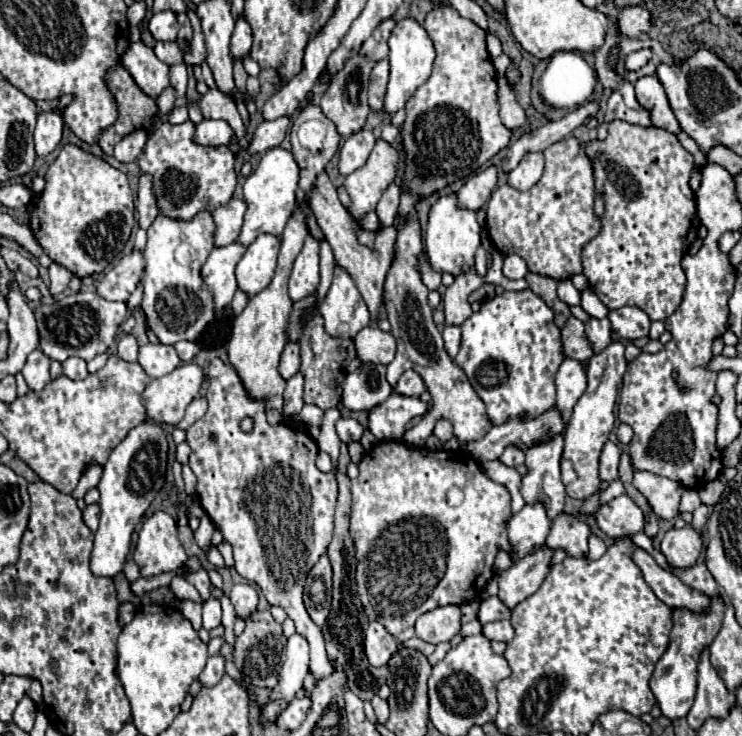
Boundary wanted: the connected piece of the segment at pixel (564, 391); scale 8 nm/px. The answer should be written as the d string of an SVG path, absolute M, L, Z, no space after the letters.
M566 358L556 374L556 406L562 412L562 418L572 416L572 408L586 390L586 368L580 360Z

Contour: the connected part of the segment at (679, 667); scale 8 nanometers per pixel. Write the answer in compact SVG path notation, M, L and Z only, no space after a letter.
M712 598L712 606L706 614L692 614L684 610L674 610L674 628L670 634L670 646L664 652L664 656L658 660L656 670L650 678L650 690L658 700L658 706L662 714L670 720L684 718L690 710L690 704L694 702L696 692L696 666L700 652L712 644L714 636L720 630L722 616L724 616L726 604L722 600Z

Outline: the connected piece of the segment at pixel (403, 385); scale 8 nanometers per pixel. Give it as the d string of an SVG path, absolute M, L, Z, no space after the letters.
M406 370L394 390L402 396L420 396L422 392L426 392L426 386L416 370Z

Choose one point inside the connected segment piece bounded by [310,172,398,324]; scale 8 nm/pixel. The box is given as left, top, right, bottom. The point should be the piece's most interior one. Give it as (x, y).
(368, 267)

